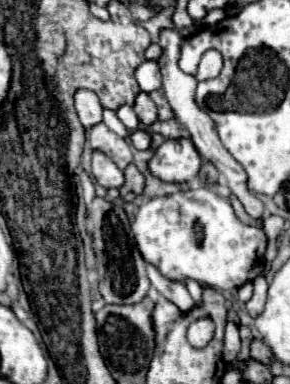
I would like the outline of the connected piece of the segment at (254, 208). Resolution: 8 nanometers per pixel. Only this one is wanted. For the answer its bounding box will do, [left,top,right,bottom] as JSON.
[157,29,265,219]

